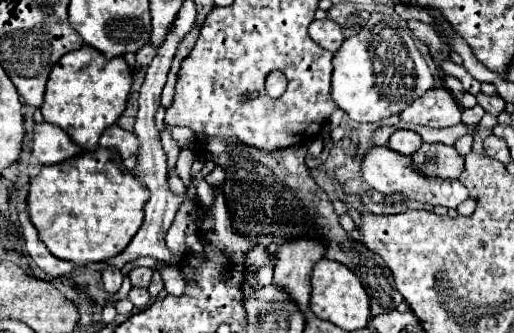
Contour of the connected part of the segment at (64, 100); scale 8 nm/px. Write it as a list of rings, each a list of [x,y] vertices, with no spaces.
[[[81,46],[75,52],[65,54],[51,70],[45,90],[45,102],[41,106],[45,122],[63,128],[69,138],[81,150],[95,150],[101,132],[115,124],[125,110],[127,96],[133,84],[133,72],[125,58],[105,58],[91,46]]]

